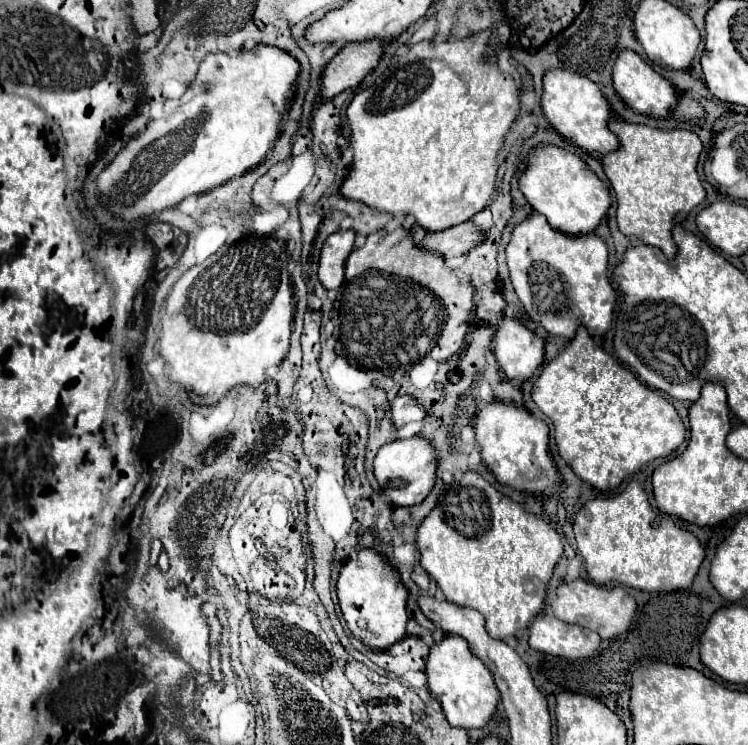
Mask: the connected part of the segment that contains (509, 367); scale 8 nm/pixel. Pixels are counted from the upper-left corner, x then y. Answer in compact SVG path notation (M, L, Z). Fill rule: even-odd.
M504 318L494 334L494 354L514 382L528 380L544 360L544 342L516 318Z

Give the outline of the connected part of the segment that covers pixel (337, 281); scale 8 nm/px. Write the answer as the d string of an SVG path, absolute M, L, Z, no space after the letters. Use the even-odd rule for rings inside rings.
M352 230L334 232L322 246L318 260L318 280L324 290L332 292L344 282L344 262L354 248L356 234Z

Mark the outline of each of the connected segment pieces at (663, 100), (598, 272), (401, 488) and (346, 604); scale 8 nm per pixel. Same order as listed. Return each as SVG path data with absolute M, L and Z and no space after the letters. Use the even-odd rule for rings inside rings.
M620 50L618 58L614 62L614 72L612 72L612 82L618 92L618 96L624 100L624 104L636 112L658 116L658 118L668 118L672 108L676 106L678 94L670 80L662 78L652 66L648 66L634 50Z
M534 212L524 222L514 226L510 242L506 246L506 256L508 256L510 280L520 302L524 304L530 318L538 320L548 334L572 338L578 326L584 326L586 330L590 330L590 334L596 332L604 334L610 328L616 304L616 292L608 280L608 248L602 238L598 238L596 234L584 234L574 238L556 232L554 228L550 228L550 224L542 214Z
M412 436L406 440L394 440L390 444L384 444L376 458L374 458L374 476L382 488L386 488L386 494L394 506L414 506L420 504L430 488L434 486L434 472L436 472L436 456L430 446L430 442Z
M360 550L356 560L348 560L338 576L338 604L354 638L364 646L384 646L384 650L406 636L406 588L398 582L398 572L374 550Z

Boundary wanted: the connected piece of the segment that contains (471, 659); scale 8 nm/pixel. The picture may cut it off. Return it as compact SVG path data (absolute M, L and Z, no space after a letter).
M444 636L430 648L430 656L426 662L426 678L428 692L436 698L446 712L446 718L452 726L458 728L484 728L496 714L500 692L496 690L494 678L488 668L470 652L468 644L462 642L460 636Z

